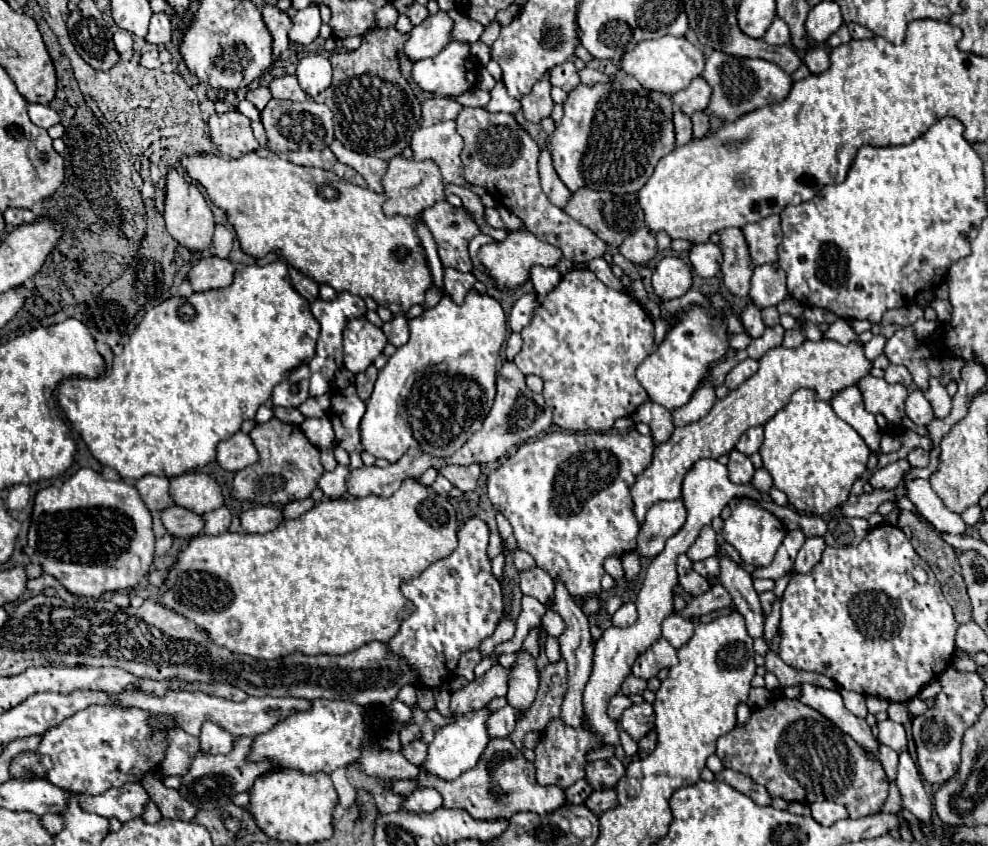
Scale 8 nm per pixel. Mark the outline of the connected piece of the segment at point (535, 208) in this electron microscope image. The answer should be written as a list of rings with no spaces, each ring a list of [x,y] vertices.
[[[464,107],[456,123],[458,133],[464,137],[464,149],[460,157],[464,163],[466,183],[486,189],[508,211],[522,219],[530,233],[550,245],[560,247],[564,257],[572,263],[588,263],[596,257],[604,257],[608,245],[602,243],[602,239],[598,239],[588,227],[566,215],[560,207],[552,205],[550,199],[544,195],[536,167],[540,149],[536,141],[528,135],[528,131],[524,131],[512,115]]]

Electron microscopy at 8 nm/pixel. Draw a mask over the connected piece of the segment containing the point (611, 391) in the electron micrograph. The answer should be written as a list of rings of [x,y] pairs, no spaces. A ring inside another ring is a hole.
[[[572,269],[546,295],[536,295],[538,307],[530,325],[522,329],[522,351],[514,357],[524,375],[538,375],[544,381],[544,399],[554,413],[554,423],[566,431],[608,431],[620,417],[630,417],[650,397],[634,377],[636,367],[654,351],[654,323],[646,309],[628,293],[606,287],[588,269]]]

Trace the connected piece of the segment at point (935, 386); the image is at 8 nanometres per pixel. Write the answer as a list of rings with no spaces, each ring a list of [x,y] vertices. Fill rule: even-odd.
[[[930,379],[930,389],[924,391],[924,395],[926,395],[926,399],[930,401],[930,405],[932,405],[936,417],[946,417],[946,415],[950,413],[950,407],[952,407],[950,403],[952,403],[952,401],[950,401],[946,389],[944,389],[936,379]]]

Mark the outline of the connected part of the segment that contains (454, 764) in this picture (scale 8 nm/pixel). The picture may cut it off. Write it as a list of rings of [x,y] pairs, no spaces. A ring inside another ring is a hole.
[[[482,707],[478,711],[470,711],[466,715],[456,715],[452,723],[440,727],[436,731],[434,741],[428,745],[428,757],[424,761],[424,765],[420,765],[420,769],[442,777],[446,781],[456,779],[458,775],[462,775],[464,771],[470,771],[476,767],[480,755],[486,749],[486,743],[490,741],[490,735],[486,731],[486,719],[490,717],[488,707]]]

